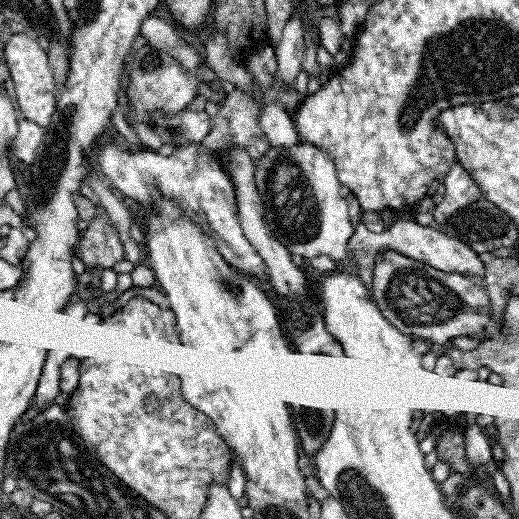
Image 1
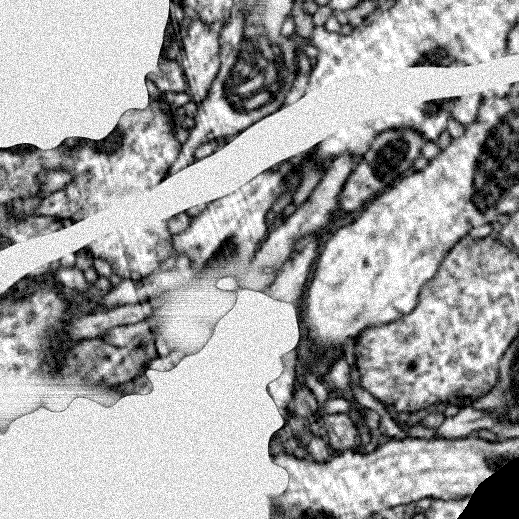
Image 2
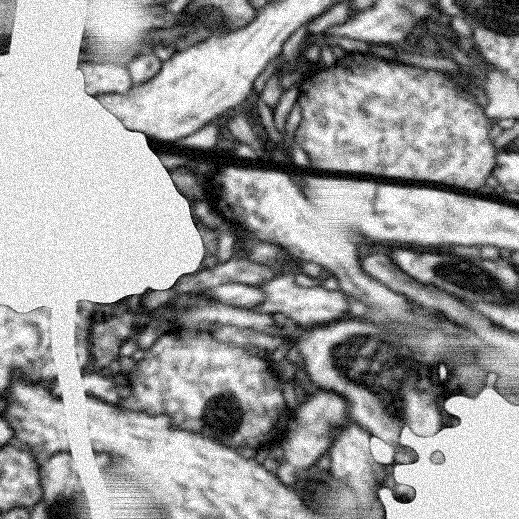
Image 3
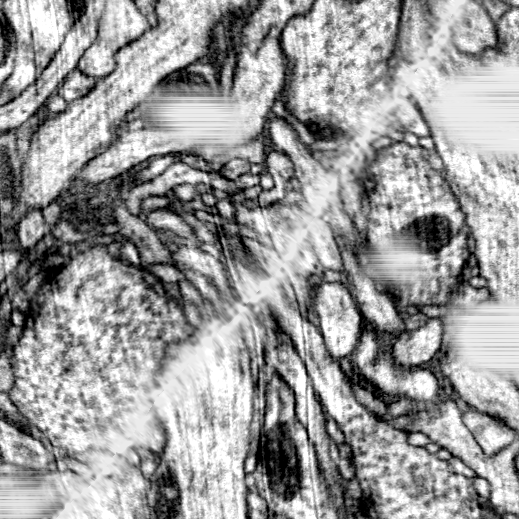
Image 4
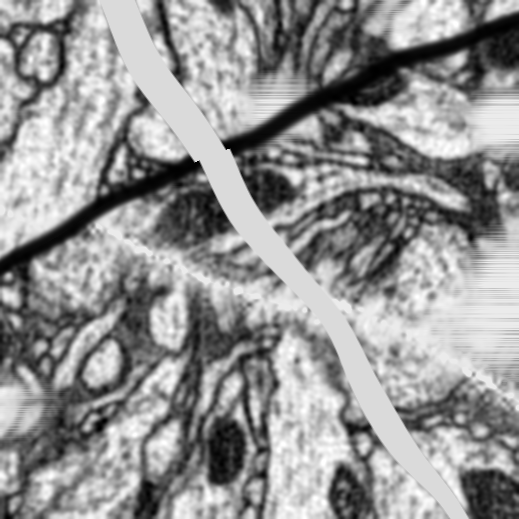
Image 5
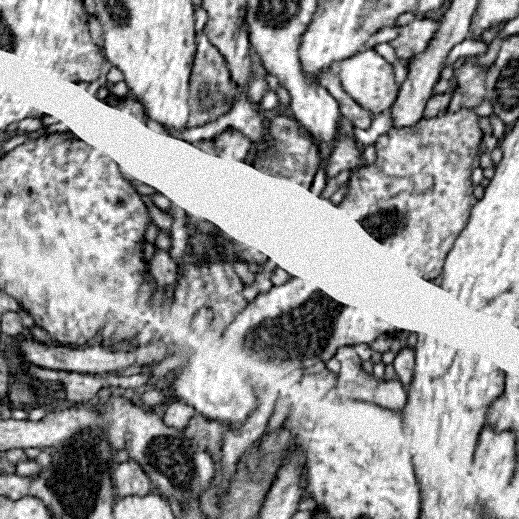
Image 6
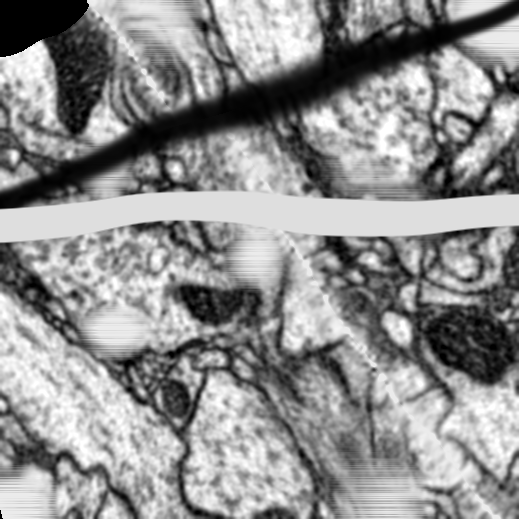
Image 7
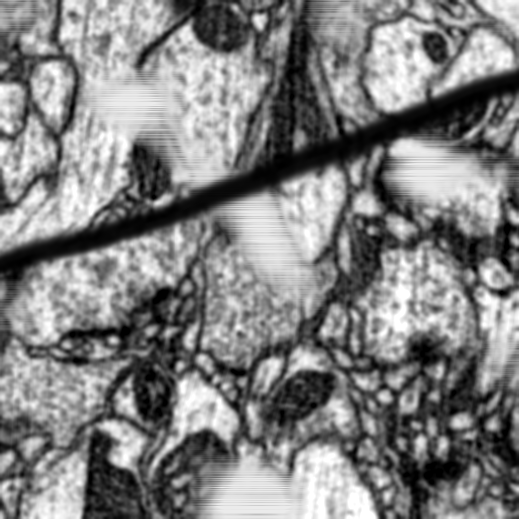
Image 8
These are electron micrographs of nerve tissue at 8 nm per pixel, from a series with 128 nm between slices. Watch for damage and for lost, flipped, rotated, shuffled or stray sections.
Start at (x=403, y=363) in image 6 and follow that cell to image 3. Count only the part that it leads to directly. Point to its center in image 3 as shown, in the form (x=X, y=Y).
(x=95, y=386)

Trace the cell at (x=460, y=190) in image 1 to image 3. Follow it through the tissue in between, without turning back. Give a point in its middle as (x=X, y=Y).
(x=309, y=433)

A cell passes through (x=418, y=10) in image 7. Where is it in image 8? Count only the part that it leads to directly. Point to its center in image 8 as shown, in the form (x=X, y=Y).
(x=466, y=482)

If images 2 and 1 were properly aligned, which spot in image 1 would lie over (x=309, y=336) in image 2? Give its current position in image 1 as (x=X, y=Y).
(x=197, y=268)

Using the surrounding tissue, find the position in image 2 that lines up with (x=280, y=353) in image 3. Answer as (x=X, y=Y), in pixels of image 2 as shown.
(x=193, y=137)

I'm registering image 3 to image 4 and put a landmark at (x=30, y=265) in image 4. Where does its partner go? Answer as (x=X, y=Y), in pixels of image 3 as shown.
(x=289, y=62)

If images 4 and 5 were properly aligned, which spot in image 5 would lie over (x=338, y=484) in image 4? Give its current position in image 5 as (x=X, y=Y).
(x=169, y=474)

